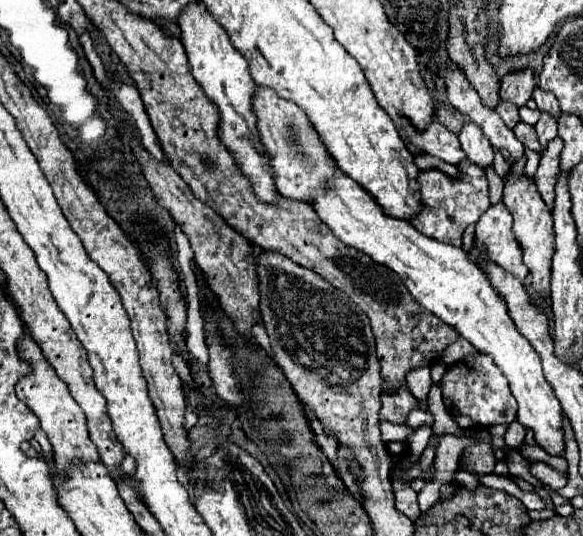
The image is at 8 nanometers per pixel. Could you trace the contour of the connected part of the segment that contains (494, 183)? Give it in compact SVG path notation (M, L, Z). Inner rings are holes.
M489 165L487 169L485 169L485 173L487 173L487 179L489 179L489 195L491 195L491 205L495 205L495 203L499 203L501 201L501 195L503 195L503 179L495 173L495 169L493 169L493 165Z

